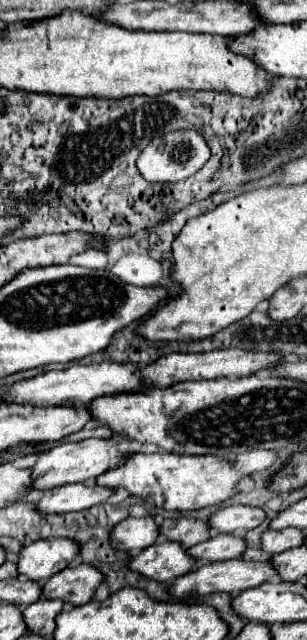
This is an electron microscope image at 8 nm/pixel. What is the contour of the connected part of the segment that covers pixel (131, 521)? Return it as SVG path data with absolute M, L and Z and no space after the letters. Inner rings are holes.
M153 515L127 517L111 533L111 545L121 551L137 551L157 543L159 525Z

